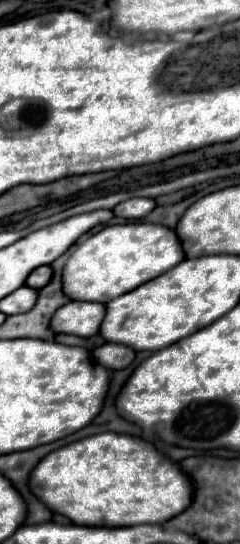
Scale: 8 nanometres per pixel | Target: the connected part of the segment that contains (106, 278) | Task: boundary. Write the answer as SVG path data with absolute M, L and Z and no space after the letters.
M127 222L117 226L105 226L101 232L89 236L67 260L63 270L63 290L71 300L87 300L87 302L109 302L121 294L131 292L131 288L137 288L151 278L161 276L163 272L171 270L175 264L179 264L185 258L181 240L175 230L153 224L153 222Z

